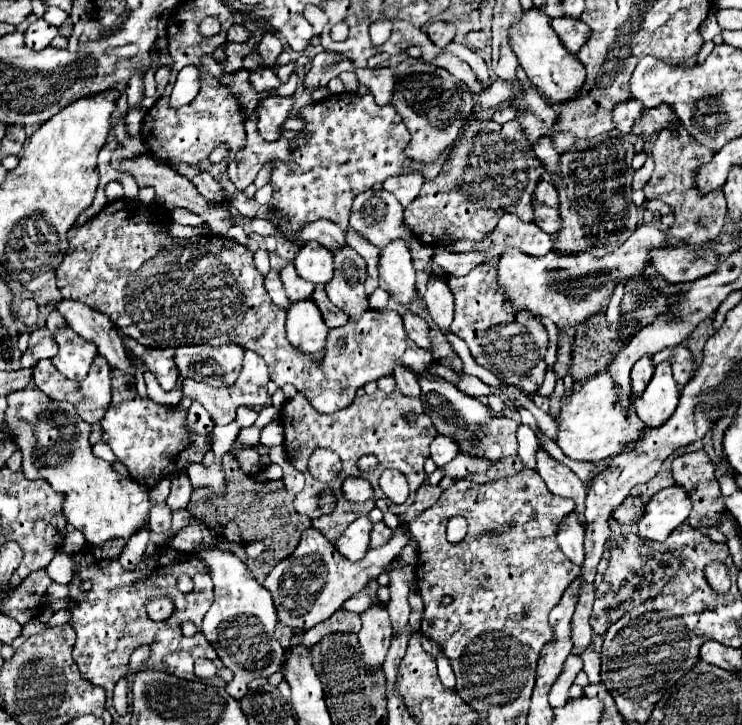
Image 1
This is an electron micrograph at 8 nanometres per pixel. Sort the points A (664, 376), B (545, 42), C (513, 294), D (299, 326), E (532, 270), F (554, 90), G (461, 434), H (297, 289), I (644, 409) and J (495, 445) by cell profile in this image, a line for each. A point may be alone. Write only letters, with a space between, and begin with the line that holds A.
A I
B F
C E
D
G J
H

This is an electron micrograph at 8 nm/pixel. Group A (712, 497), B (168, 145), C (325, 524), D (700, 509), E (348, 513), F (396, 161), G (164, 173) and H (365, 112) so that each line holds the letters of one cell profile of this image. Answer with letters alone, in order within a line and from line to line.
A D
B
C E
F H
G

